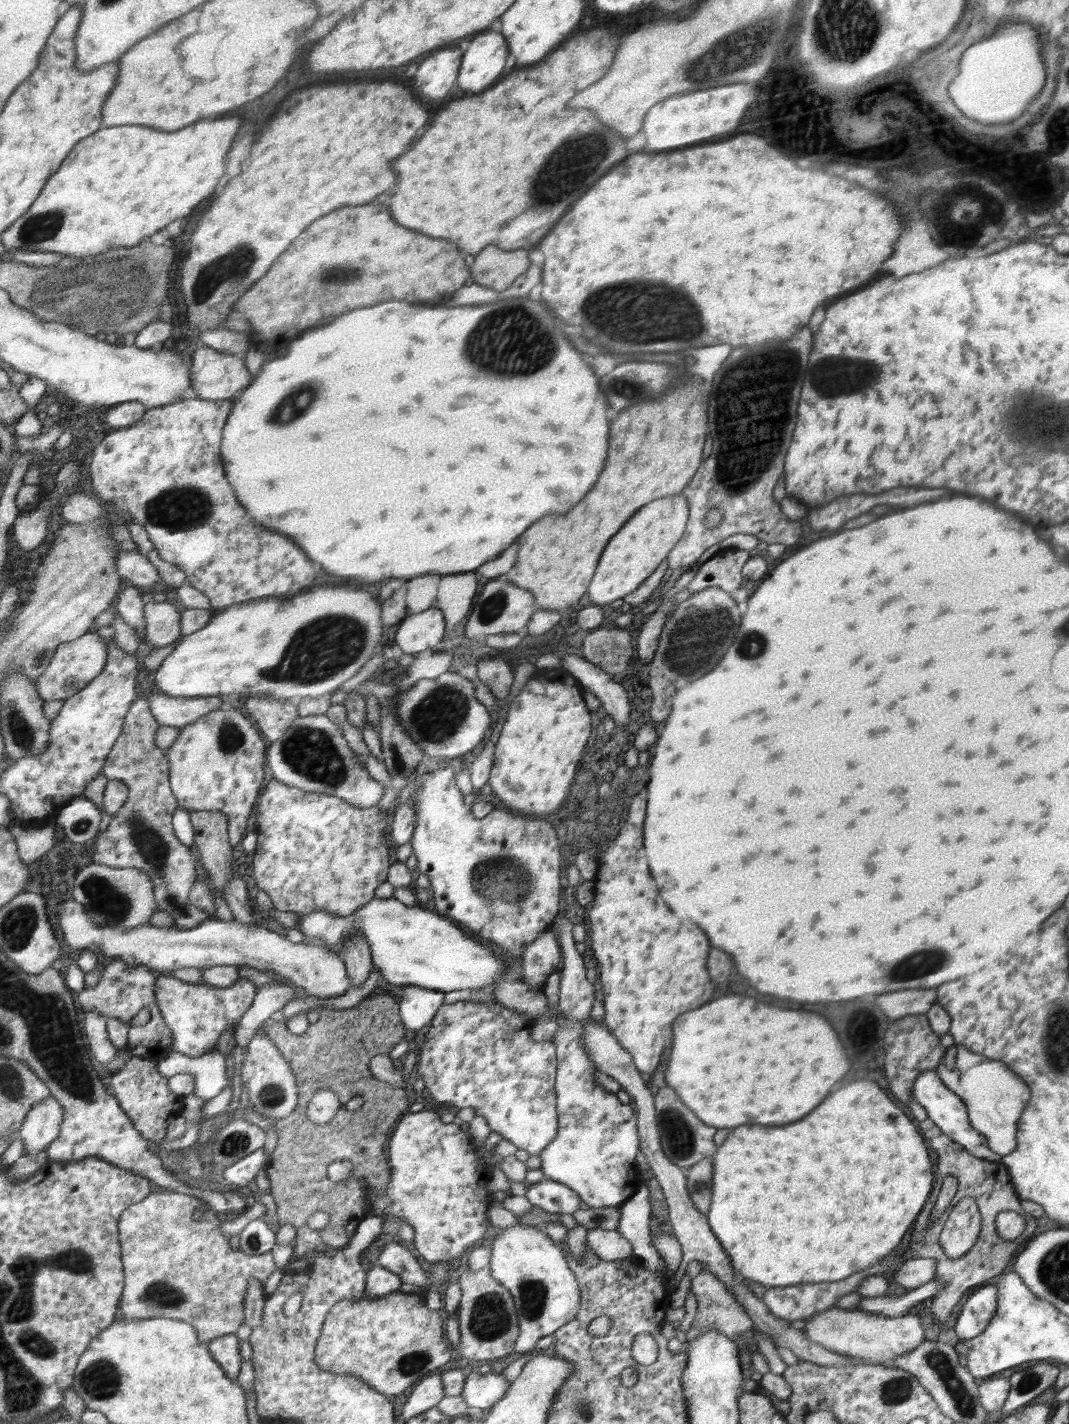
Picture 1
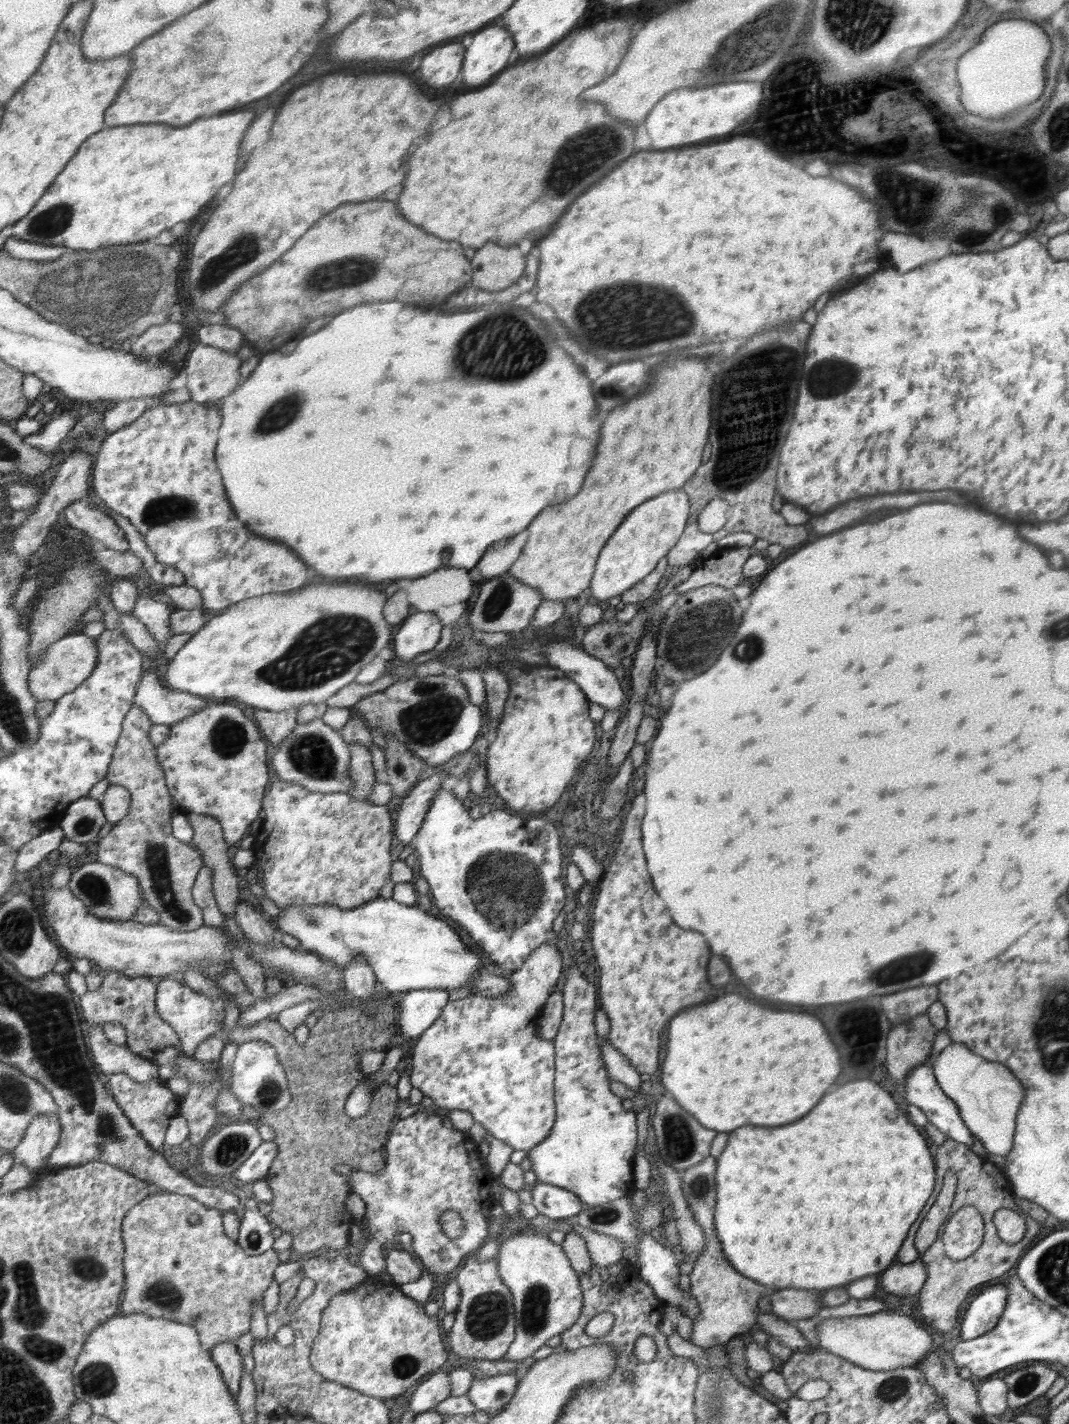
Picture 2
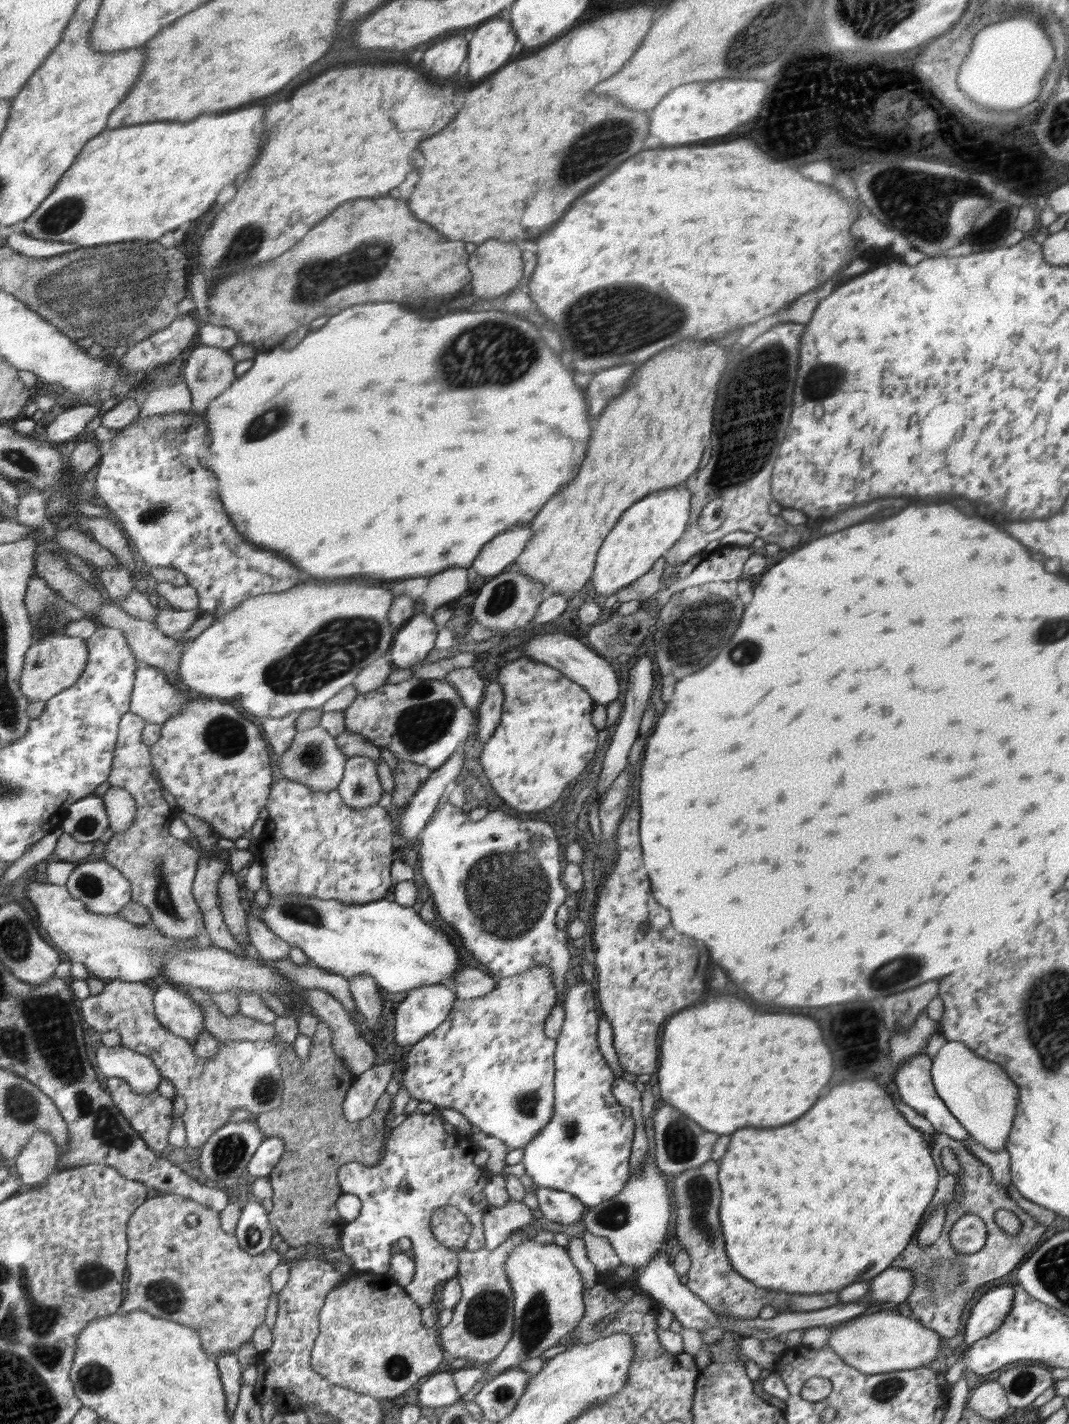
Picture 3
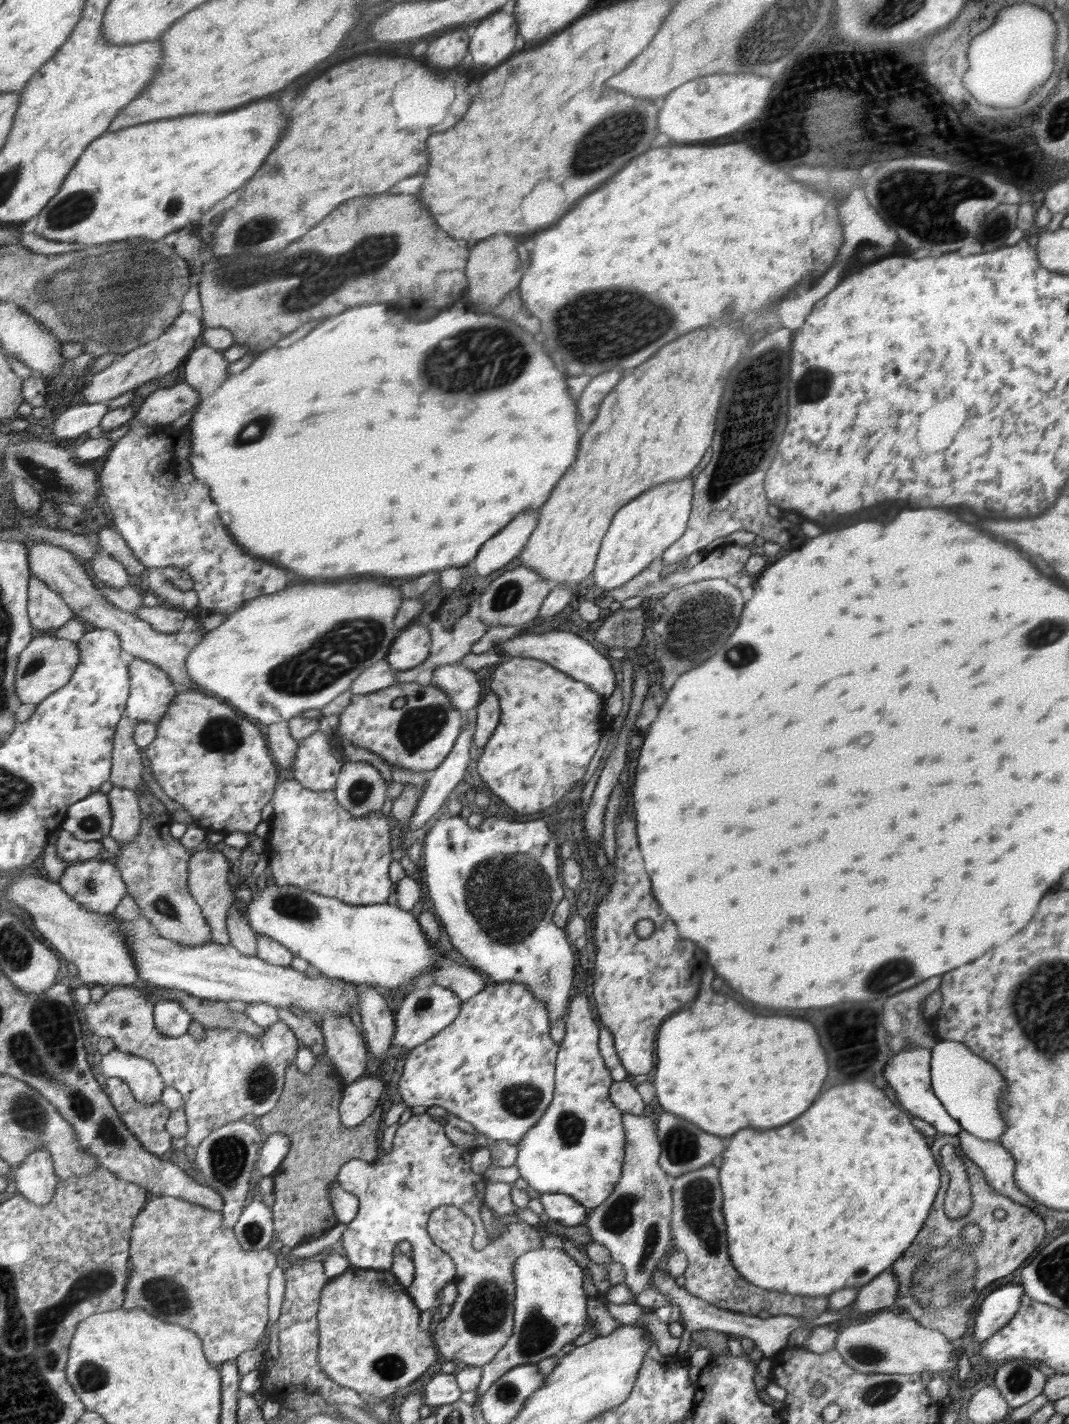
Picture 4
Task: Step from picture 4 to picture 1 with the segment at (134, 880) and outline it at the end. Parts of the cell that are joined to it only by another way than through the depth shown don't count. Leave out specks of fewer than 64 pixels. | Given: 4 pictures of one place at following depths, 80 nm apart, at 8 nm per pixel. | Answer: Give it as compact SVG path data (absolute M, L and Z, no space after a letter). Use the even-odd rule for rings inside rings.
M142 696L138 702L131 706L130 712L126 716L123 733L119 734L118 741L107 757L102 772L109 780L121 780L126 783L130 788L130 793L123 808L112 816L108 829L101 835L98 834L93 862L116 868L137 868L147 874L153 884L153 895L157 908L173 920L174 927L180 930L190 930L202 925L209 916L207 916L207 911L198 908L189 901L189 893L197 880L197 860L191 853L190 846L180 842L179 838L174 836L175 832L172 832L173 824L170 824L170 820L173 820L172 814L175 814L174 810L178 808L179 804L176 804L177 798L171 791L170 763L166 752L156 744L155 734L159 730L159 725L155 715L151 713L150 702L147 698Z

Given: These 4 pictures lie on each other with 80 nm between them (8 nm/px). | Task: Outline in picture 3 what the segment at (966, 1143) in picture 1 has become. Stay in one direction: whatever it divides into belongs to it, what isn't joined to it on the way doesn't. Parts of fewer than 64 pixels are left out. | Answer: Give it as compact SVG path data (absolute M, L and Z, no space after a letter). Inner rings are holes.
M924 1052L907 1058L897 1070L891 1071L901 1101L914 1108L918 1114L922 1114L928 1122L931 1122L935 1132L946 1134L956 1140L965 1141L969 1139L969 1132L958 1122L958 1119L948 1110L944 1101L936 1094L930 1069L931 1058Z

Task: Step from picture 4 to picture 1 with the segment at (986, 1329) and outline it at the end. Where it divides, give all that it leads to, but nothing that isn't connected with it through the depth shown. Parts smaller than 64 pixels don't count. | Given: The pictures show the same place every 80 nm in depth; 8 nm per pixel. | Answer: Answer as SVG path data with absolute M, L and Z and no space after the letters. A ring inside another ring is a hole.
M986 1285L976 1289L968 1297L954 1325L960 1342L970 1340L986 1330L996 1314L997 1298L999 1298L999 1288L996 1285Z

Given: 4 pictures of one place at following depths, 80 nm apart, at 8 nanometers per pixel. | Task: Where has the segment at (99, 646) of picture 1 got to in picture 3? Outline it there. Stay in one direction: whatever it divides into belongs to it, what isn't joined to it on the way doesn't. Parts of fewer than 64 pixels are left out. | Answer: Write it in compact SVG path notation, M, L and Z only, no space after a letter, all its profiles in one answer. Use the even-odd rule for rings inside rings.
M47 635L27 650L22 672L22 691L30 703L50 701L80 678L87 660L88 651L84 639L68 635Z

